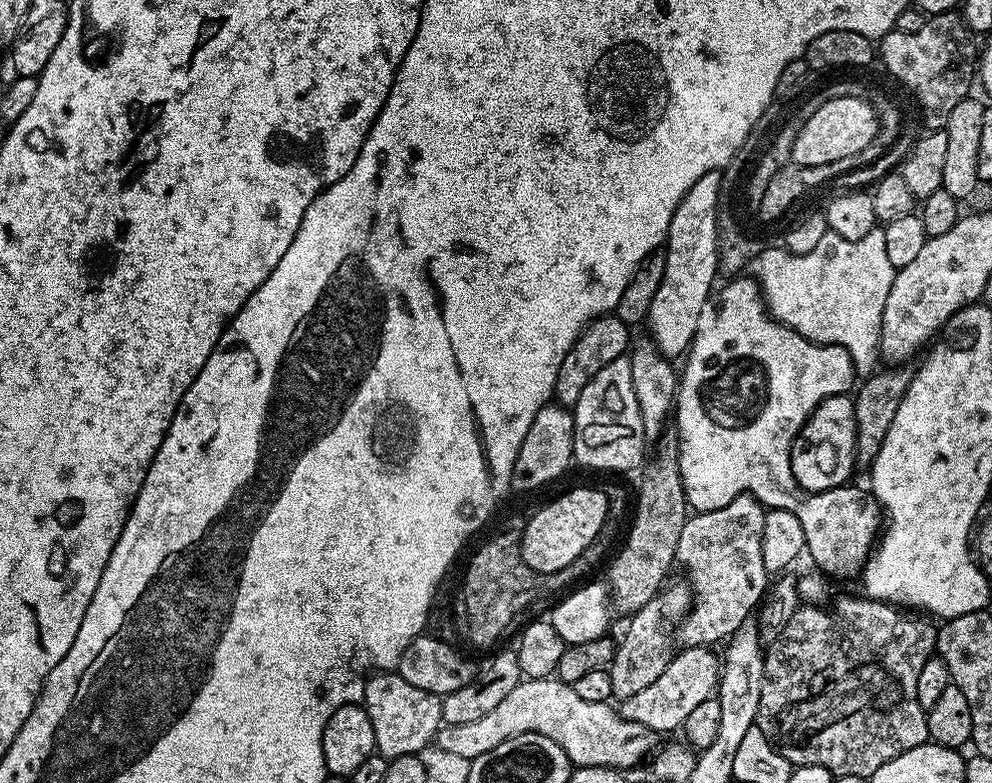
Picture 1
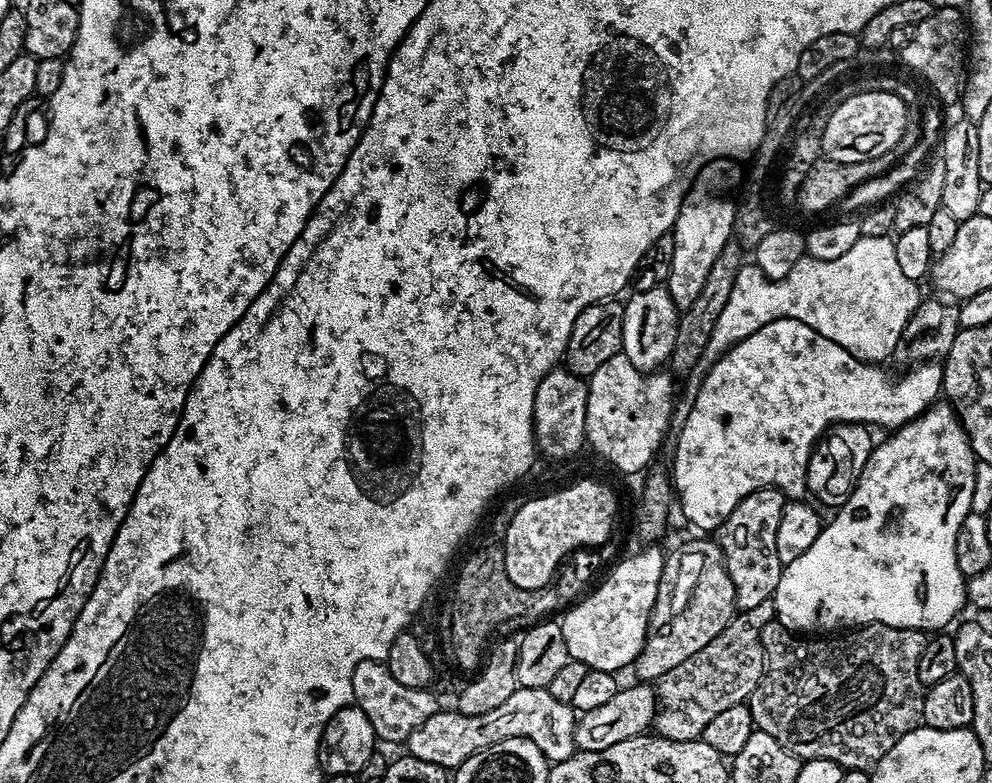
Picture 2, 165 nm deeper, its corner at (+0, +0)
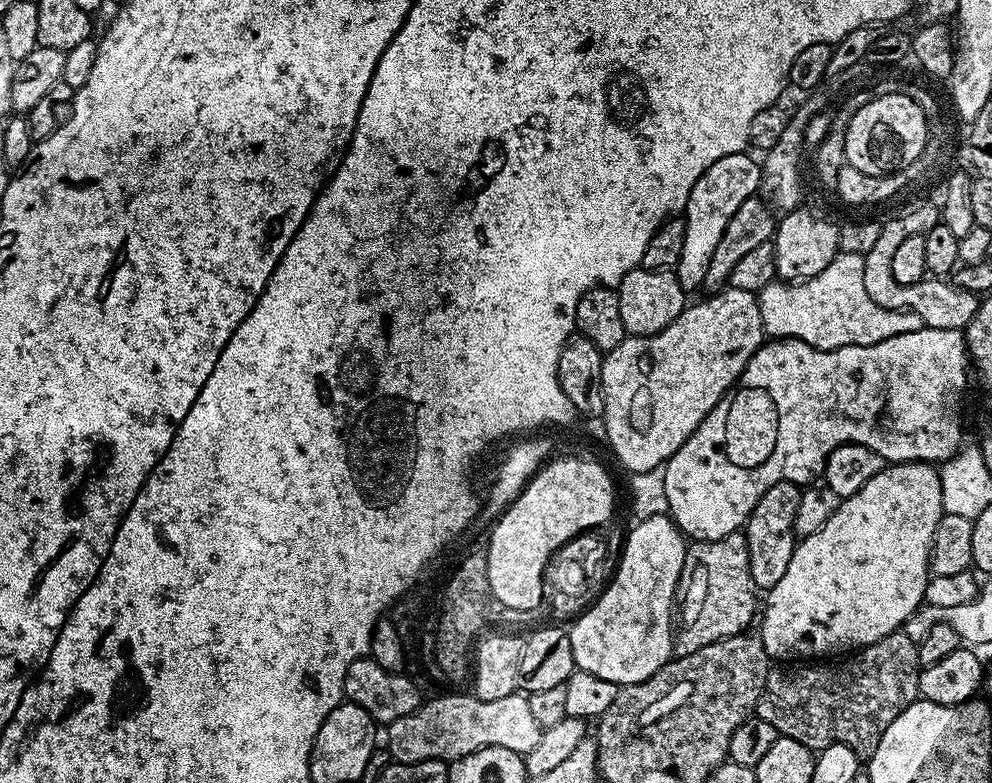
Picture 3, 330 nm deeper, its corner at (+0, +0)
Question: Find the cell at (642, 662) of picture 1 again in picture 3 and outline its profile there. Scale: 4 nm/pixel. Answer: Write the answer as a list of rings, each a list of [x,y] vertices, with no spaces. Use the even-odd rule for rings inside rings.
[[[743,531],[721,540],[697,540],[687,545],[678,597],[678,627],[674,632],[676,656],[689,656],[702,646],[738,636],[758,616],[758,589],[750,574],[750,550]],[[756,616],[756,617],[755,617]]]

